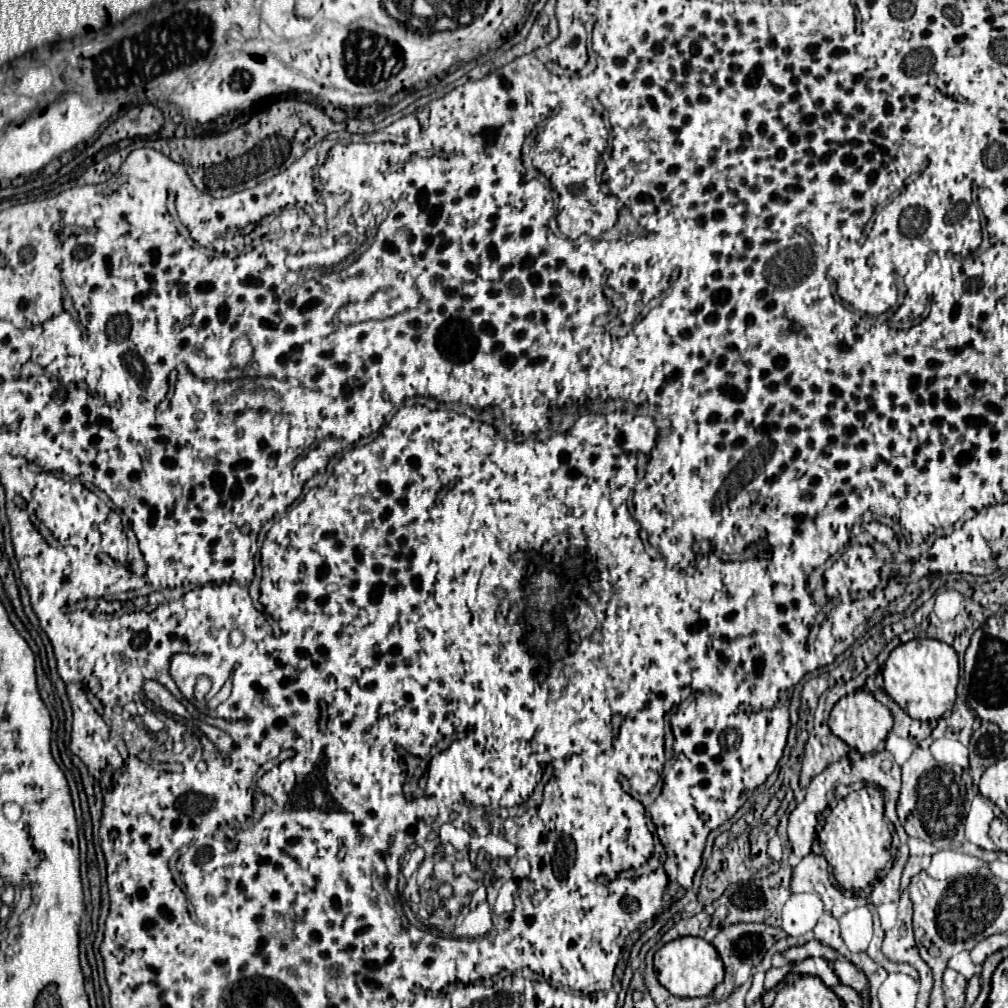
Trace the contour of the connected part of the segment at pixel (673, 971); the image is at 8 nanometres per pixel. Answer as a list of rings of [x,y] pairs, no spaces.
[[[684,936],[684,938],[664,944],[654,956],[654,966],[658,972],[658,982],[670,994],[680,996],[680,998],[710,996],[714,992],[714,988],[720,986],[724,980],[724,964],[722,964],[716,948],[702,938]]]

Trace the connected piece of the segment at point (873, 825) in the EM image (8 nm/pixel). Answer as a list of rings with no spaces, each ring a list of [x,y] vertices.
[[[874,788],[850,792],[832,806],[824,830],[820,832],[820,848],[828,864],[834,868],[834,878],[844,890],[862,890],[870,886],[886,868],[892,848],[892,832],[884,820],[884,798]]]

